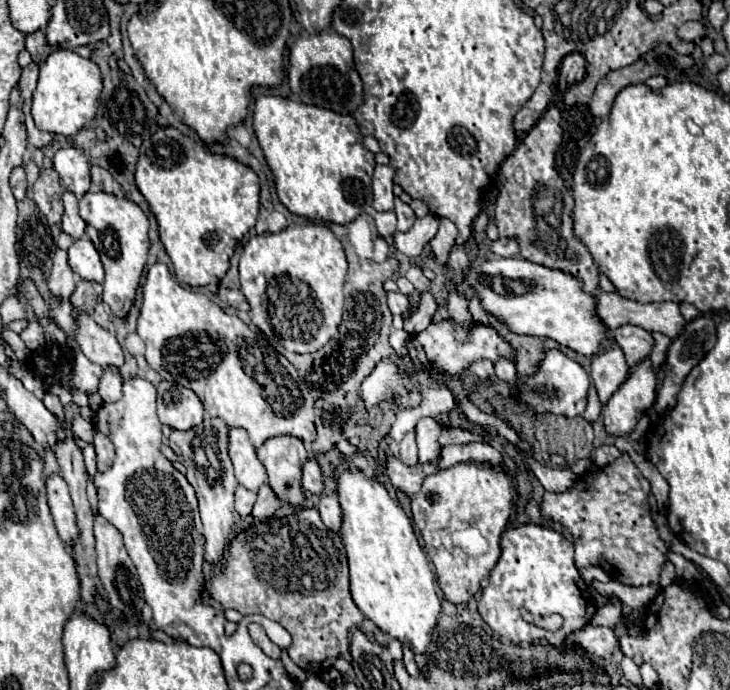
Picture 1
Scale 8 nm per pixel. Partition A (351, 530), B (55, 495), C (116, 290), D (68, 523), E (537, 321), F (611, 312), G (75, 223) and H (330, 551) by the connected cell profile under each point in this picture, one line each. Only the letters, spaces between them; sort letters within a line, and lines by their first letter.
A
B D
C
E
F
G
H

